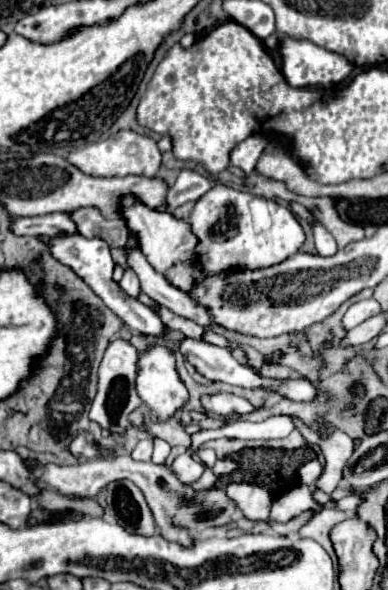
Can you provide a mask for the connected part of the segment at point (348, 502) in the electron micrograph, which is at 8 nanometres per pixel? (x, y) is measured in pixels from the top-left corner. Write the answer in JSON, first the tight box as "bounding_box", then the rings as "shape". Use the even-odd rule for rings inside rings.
{"bounding_box":[337,495,359,513],"shape":[[[347,495],[337,501],[337,509],[345,511],[345,513],[355,513],[357,505],[359,505],[359,497],[355,497],[355,495]]]}

